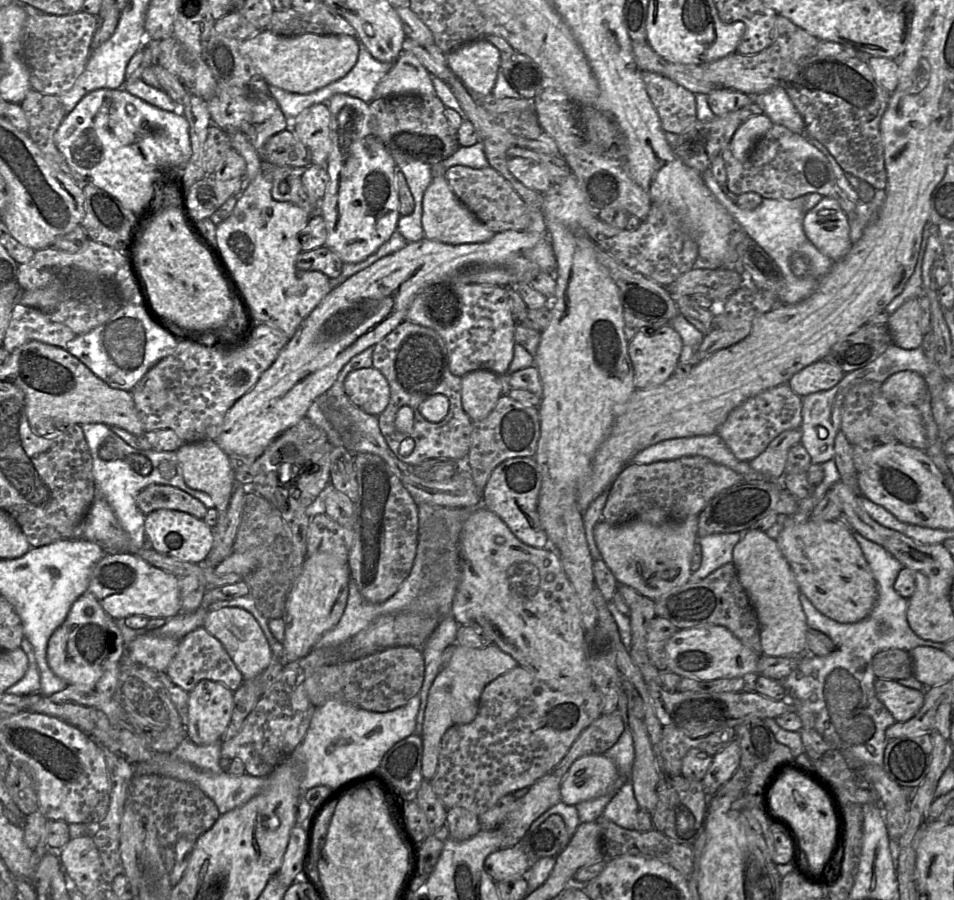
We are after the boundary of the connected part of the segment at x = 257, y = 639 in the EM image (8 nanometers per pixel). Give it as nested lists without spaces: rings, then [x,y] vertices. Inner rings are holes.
[[[239,607],[208,610],[203,628],[223,645],[244,679],[253,679],[265,671],[273,661],[270,644],[254,616]]]

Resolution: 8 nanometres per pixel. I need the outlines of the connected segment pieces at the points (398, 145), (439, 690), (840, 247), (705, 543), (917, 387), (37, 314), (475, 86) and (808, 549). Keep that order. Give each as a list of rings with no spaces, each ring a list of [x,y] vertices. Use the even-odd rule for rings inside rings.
[[[413,94],[374,98],[369,103],[373,116],[375,133],[392,157],[395,165],[404,165],[410,161],[419,161],[435,165],[447,160],[460,147],[457,141],[457,129],[447,121],[444,110],[446,107],[437,96],[418,96]]]
[[[456,644],[453,656],[434,679],[427,697],[421,736],[424,779],[431,780],[436,773],[440,743],[447,730],[454,725],[472,722],[478,713],[479,700],[485,686],[518,665],[512,656],[495,644],[484,648]]]
[[[823,197],[806,213],[803,229],[810,242],[833,263],[851,249],[848,217],[833,198]]]
[[[745,532],[716,533],[699,538],[702,549],[702,562],[699,569],[692,572],[690,581],[706,578],[718,568],[732,562],[733,549],[743,538]]]
[[[900,371],[881,383],[881,391],[888,399],[915,405],[926,395],[926,382],[917,372]]]
[[[16,303],[12,310],[9,326],[6,330],[2,347],[11,353],[22,344],[32,340],[37,340],[65,349],[67,343],[73,340],[76,336],[77,335],[66,325],[52,321],[46,312],[24,304]]]
[[[482,38],[448,53],[446,63],[466,87],[479,94],[488,95],[497,79],[500,52]]]
[[[789,517],[777,538],[801,592],[823,615],[839,623],[863,620],[877,601],[875,579],[852,532],[837,521],[795,522]]]

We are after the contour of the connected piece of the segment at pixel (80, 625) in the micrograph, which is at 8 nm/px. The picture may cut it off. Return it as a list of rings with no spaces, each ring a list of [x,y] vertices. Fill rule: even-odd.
[[[88,591],[71,606],[65,621],[51,635],[47,662],[51,670],[67,684],[95,689],[106,670],[117,666],[126,653],[126,645],[116,620],[109,617]]]

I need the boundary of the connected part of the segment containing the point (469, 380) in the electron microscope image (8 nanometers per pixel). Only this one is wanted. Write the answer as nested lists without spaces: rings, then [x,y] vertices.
[[[477,370],[462,377],[461,401],[469,418],[475,423],[495,408],[503,395],[502,378],[488,370]]]

